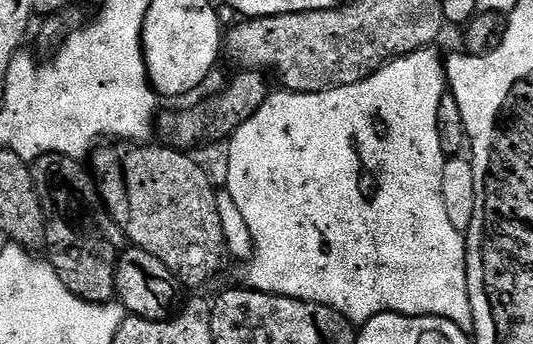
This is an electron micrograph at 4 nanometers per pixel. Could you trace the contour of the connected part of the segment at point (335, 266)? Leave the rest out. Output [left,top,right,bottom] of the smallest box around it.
[225,51,471,327]

